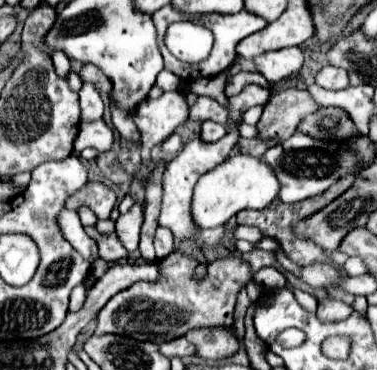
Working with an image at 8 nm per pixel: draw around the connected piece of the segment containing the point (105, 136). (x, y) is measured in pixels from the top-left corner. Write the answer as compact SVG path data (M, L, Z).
M103 119L91 121L91 123L81 123L79 125L79 135L75 139L73 155L79 157L79 153L85 147L95 147L97 151L105 153L105 151L111 149L111 145L113 145L113 131L105 125Z

